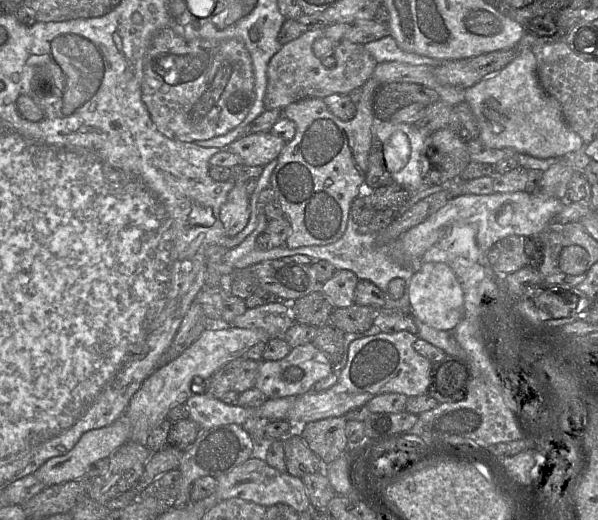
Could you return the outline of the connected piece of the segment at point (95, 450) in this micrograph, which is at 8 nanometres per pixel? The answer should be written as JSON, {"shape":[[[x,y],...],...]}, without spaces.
{"shape":[[[123,415],[108,426],[93,429],[83,434],[67,454],[49,459],[33,473],[33,476],[46,487],[83,479],[86,477],[88,468],[94,462],[100,459],[109,458],[118,448],[129,442],[130,438],[131,425]]]}

